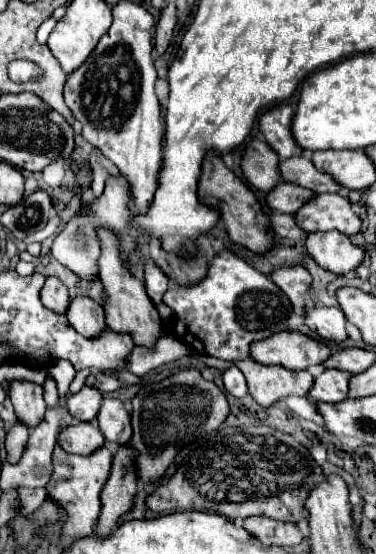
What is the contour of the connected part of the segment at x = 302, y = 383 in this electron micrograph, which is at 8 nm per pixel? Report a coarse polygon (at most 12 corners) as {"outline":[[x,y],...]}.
{"outline":[[209,356],[209,367],[235,365],[249,395],[271,407],[289,395],[307,395],[307,371],[265,367],[253,359],[229,362]]}

